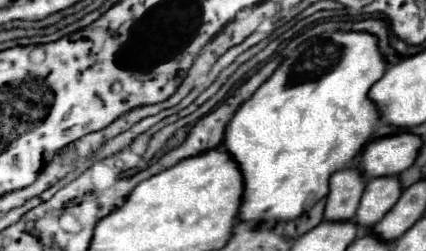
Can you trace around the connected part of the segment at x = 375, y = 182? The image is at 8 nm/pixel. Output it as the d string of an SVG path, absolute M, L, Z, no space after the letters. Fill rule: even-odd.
M372 177L366 181L366 189L356 211L354 223L372 229L402 195L402 183L398 177Z

